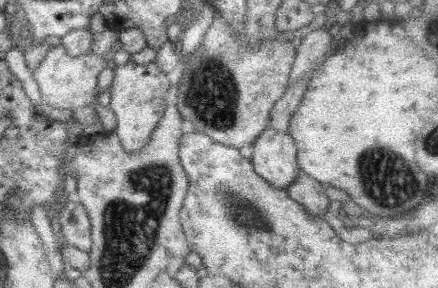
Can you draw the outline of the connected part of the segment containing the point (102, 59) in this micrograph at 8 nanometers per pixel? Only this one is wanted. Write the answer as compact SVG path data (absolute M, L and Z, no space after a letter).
M62 44L55 47L51 46L43 61L33 72L43 102L52 108L67 108L69 110L80 106L92 106L93 104L104 131L114 130L117 126L117 118L113 110L108 105L101 105L95 97L95 89L98 86L97 77L103 69L107 68L108 58L105 55L97 56L92 53L92 50L75 57L69 55Z

